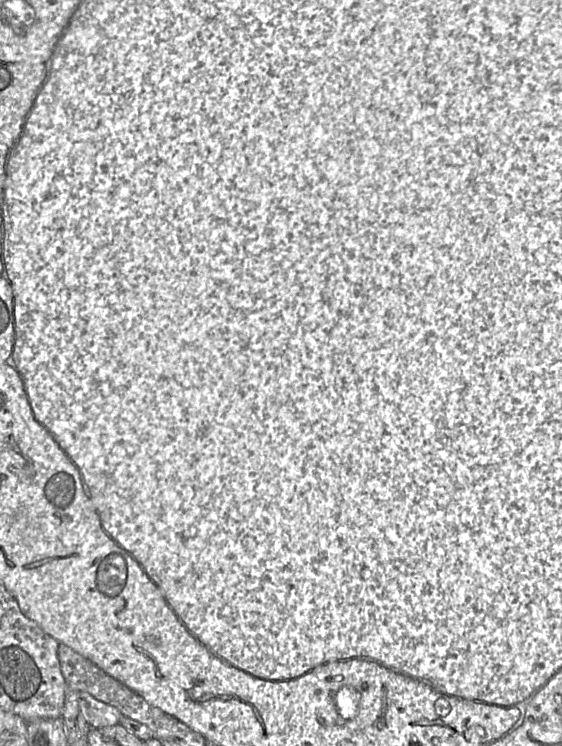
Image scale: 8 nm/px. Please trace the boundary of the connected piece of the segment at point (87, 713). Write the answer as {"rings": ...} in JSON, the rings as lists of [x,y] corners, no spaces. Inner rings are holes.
{"rings":[[[78,692],[78,704],[83,718],[93,729],[117,725],[122,719],[118,709],[95,699],[87,692]]]}

